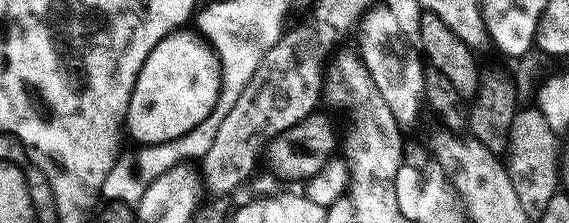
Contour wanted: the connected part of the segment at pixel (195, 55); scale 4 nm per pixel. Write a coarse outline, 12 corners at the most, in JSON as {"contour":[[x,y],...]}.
{"contour":[[195,34],[154,45],[126,135],[165,143],[219,97],[219,56]]}

